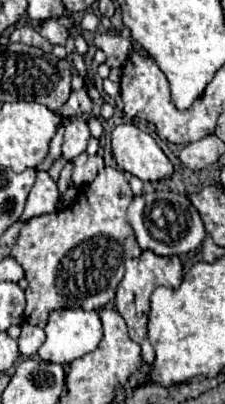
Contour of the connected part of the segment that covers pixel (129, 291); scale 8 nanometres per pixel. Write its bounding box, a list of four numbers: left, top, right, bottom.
[116,251,184,365]

